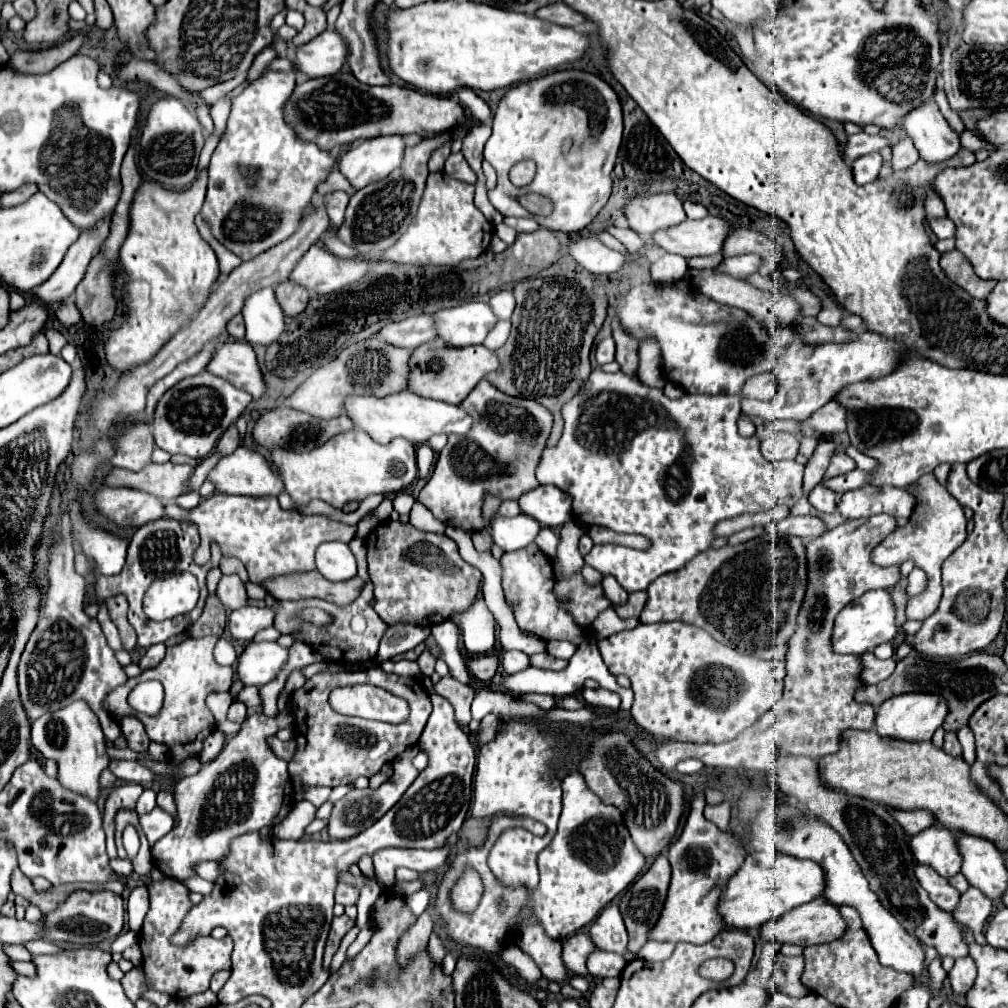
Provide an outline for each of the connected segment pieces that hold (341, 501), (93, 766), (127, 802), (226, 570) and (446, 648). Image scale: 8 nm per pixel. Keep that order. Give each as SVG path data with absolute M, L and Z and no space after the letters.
M350 430L334 436L324 446L310 452L292 454L286 450L272 452L276 470L282 474L286 492L296 504L306 504L312 498L320 498L334 508L342 508L352 500L364 500L370 494L394 494L406 488L418 474L416 448L404 438L396 438L390 444L374 442L362 430Z
M74 702L58 712L44 714L38 718L32 726L32 732L36 734L38 742L32 742L32 746L42 754L46 760L56 760L58 764L58 782L72 790L74 794L82 794L90 798L92 802L98 802L100 798L100 774L108 768L110 756L106 752L106 738L102 734L100 722L96 714L86 706L86 702Z
M118 784L106 800L104 808L104 832L106 832L106 846L108 856L116 858L116 844L114 844L114 818L120 810L136 810L136 800L143 792L140 784Z
M224 558L224 560L220 562L220 568L222 568L222 574L238 574L244 584L248 582L246 568L244 568L240 562L236 562L236 560L232 560L232 558Z
M446 620L432 628L432 636L440 648L440 658L448 664L454 678L458 678L462 684L476 684L474 678L466 672L466 666L458 652L458 628L450 620Z

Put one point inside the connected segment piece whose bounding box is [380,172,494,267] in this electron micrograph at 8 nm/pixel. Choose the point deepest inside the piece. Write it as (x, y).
(447, 229)

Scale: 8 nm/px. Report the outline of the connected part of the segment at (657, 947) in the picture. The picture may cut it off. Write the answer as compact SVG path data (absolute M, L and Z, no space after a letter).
M648 940L642 950L640 950L640 958L648 960L648 962L658 962L658 960L664 960L666 956L670 956L674 950L674 944L668 944L668 942L654 942L654 940Z

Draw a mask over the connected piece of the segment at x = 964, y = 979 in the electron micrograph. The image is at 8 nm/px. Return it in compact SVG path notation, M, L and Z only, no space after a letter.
M970 956L956 958L952 970L948 972L948 978L950 978L950 984L952 984L950 996L954 996L954 998L964 996L970 990L970 986L974 984L974 978L976 978L974 960Z

